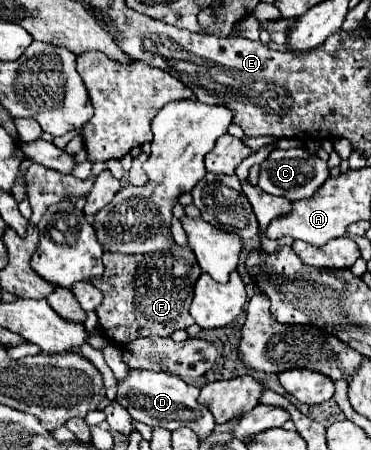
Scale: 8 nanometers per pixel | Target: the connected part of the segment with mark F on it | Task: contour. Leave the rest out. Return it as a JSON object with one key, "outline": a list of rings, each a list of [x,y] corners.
{"outline":[[[175,245],[167,251],[131,257],[121,253],[105,253],[103,265],[105,273],[95,277],[91,283],[105,295],[97,315],[105,335],[113,343],[127,345],[127,341],[147,335],[163,337],[195,323],[189,315],[189,305],[193,297],[193,285],[199,279],[201,269],[189,247]]]}

